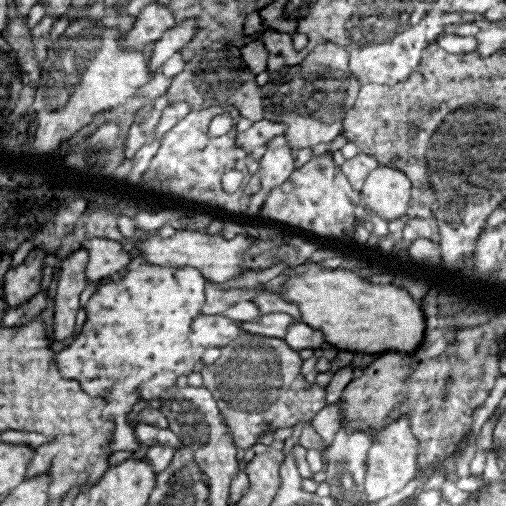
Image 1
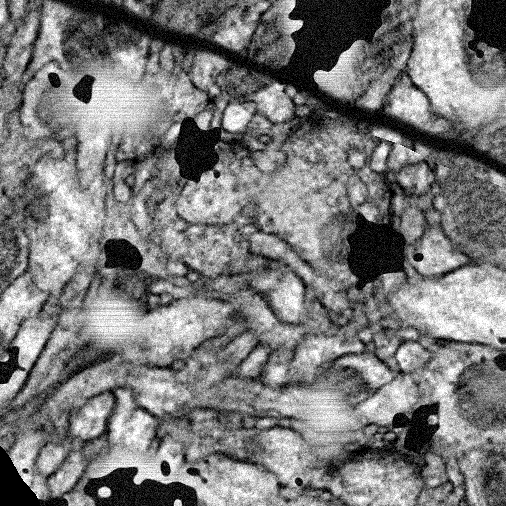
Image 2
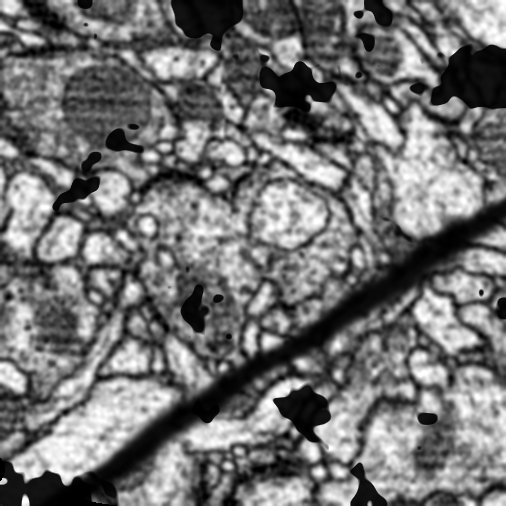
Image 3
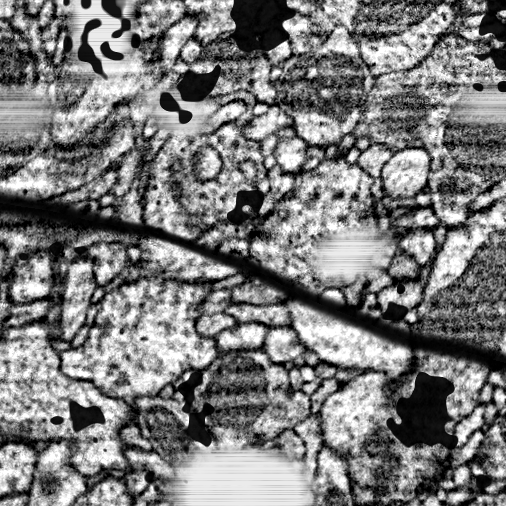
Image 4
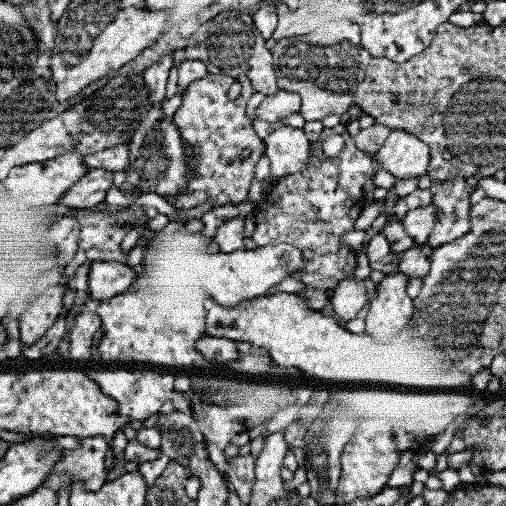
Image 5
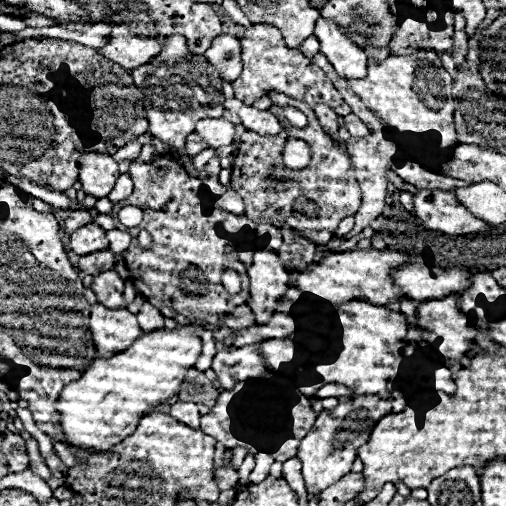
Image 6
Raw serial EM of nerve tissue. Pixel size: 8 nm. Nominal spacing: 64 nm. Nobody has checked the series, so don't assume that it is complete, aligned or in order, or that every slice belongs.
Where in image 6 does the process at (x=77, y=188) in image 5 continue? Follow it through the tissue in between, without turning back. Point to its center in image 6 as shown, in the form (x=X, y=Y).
(x=442, y=213)

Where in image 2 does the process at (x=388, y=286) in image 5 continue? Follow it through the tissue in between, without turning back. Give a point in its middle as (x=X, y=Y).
(x=436, y=255)

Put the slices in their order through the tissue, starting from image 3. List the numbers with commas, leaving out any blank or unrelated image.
3, 2, 6, 4, 1, 5

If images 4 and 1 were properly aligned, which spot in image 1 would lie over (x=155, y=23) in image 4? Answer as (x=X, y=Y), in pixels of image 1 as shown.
(x=138, y=40)

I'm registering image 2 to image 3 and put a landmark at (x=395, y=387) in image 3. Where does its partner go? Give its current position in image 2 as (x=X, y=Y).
(x=204, y=454)

